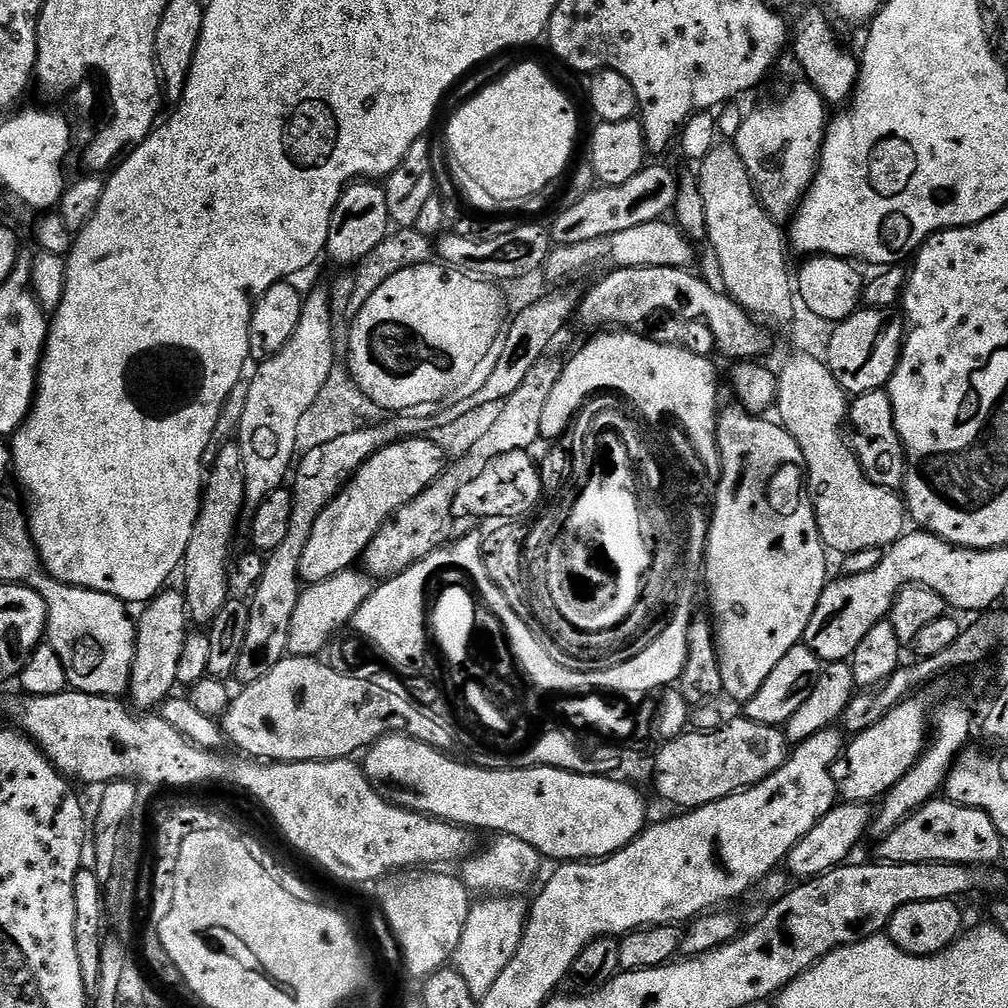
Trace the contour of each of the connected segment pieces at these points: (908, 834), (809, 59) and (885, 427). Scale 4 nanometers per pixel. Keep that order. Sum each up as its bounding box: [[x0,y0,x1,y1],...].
[[876,798,1006,866],[790,8,860,106],[847,391,908,490]]

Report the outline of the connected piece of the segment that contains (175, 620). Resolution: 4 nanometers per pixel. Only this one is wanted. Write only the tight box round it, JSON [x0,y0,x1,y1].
[128,591,190,710]

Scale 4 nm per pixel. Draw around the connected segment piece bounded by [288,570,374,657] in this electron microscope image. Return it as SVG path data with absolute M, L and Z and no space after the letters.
M360 570L339 572L322 582L307 585L300 593L298 606L294 606L288 639L289 653L294 656L319 657L320 651L328 644L328 636L334 635L343 624L347 625L356 617L356 611L362 602L366 602L366 598L370 598L373 587L373 577Z

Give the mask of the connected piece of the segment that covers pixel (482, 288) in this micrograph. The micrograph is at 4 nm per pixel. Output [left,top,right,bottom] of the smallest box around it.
[346,262,505,414]

